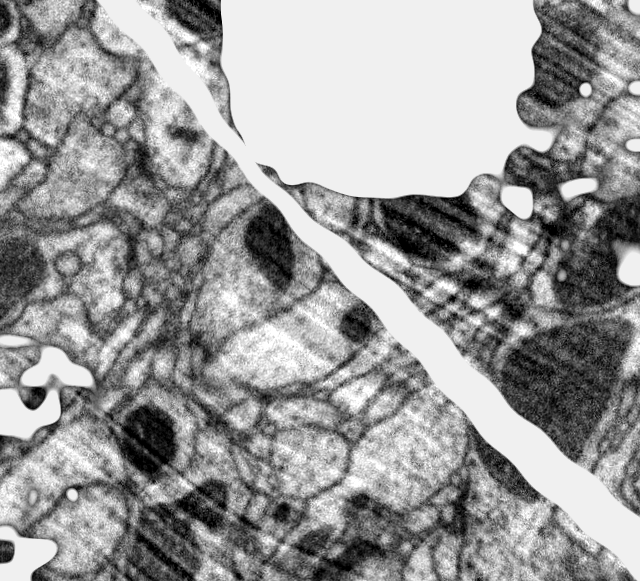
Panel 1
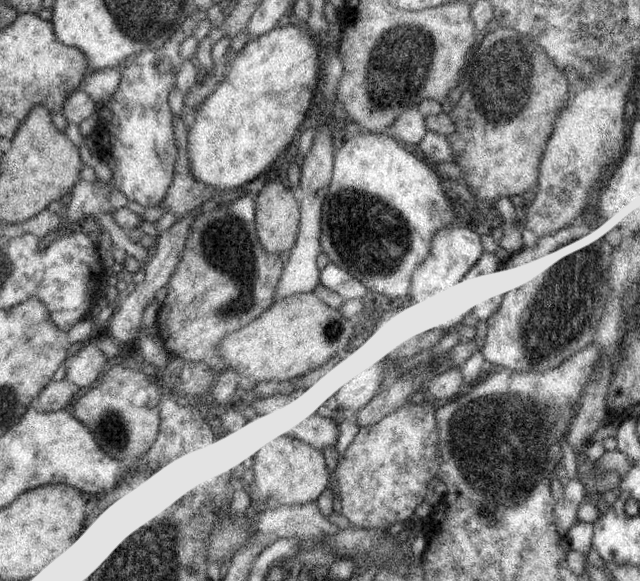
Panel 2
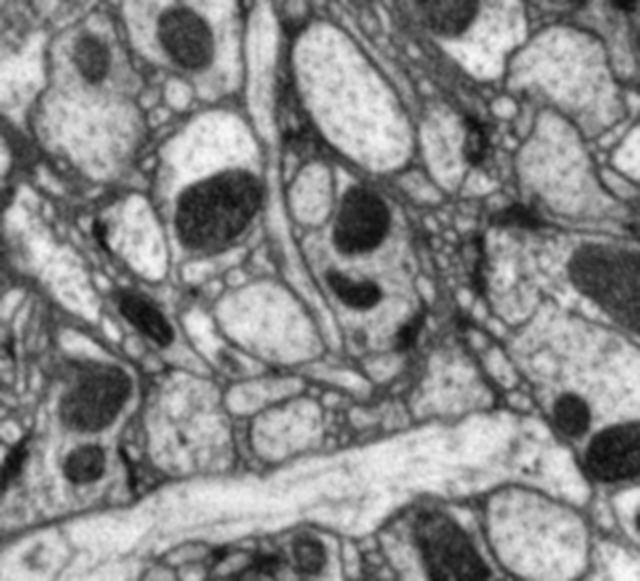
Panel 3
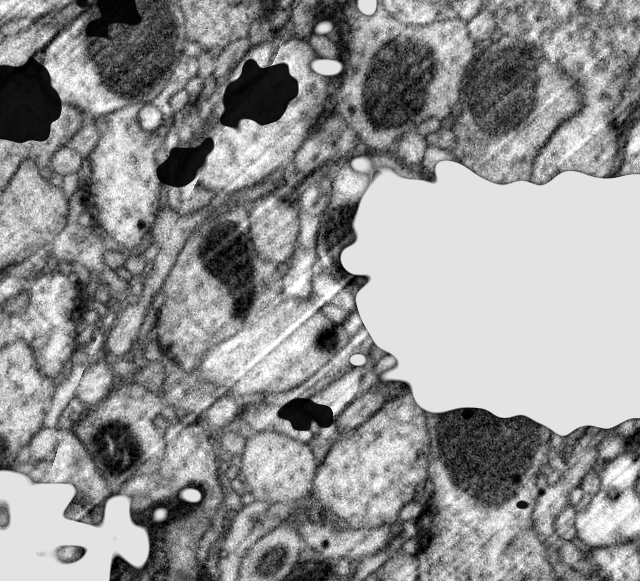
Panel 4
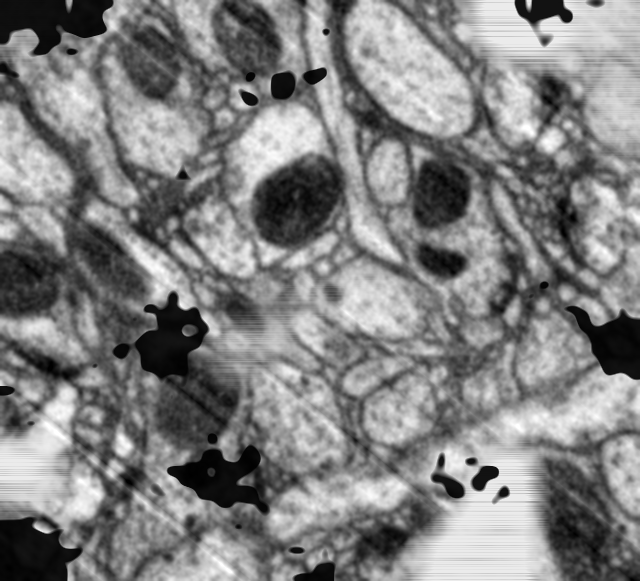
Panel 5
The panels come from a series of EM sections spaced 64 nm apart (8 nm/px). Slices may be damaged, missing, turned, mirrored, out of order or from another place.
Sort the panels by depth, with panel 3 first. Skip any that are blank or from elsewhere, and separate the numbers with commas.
3, 5, 2, 4, 1

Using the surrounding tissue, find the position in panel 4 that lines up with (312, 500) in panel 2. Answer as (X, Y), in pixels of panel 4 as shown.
(302, 496)

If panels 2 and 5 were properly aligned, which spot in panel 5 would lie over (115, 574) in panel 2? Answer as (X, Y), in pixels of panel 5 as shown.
(584, 497)

